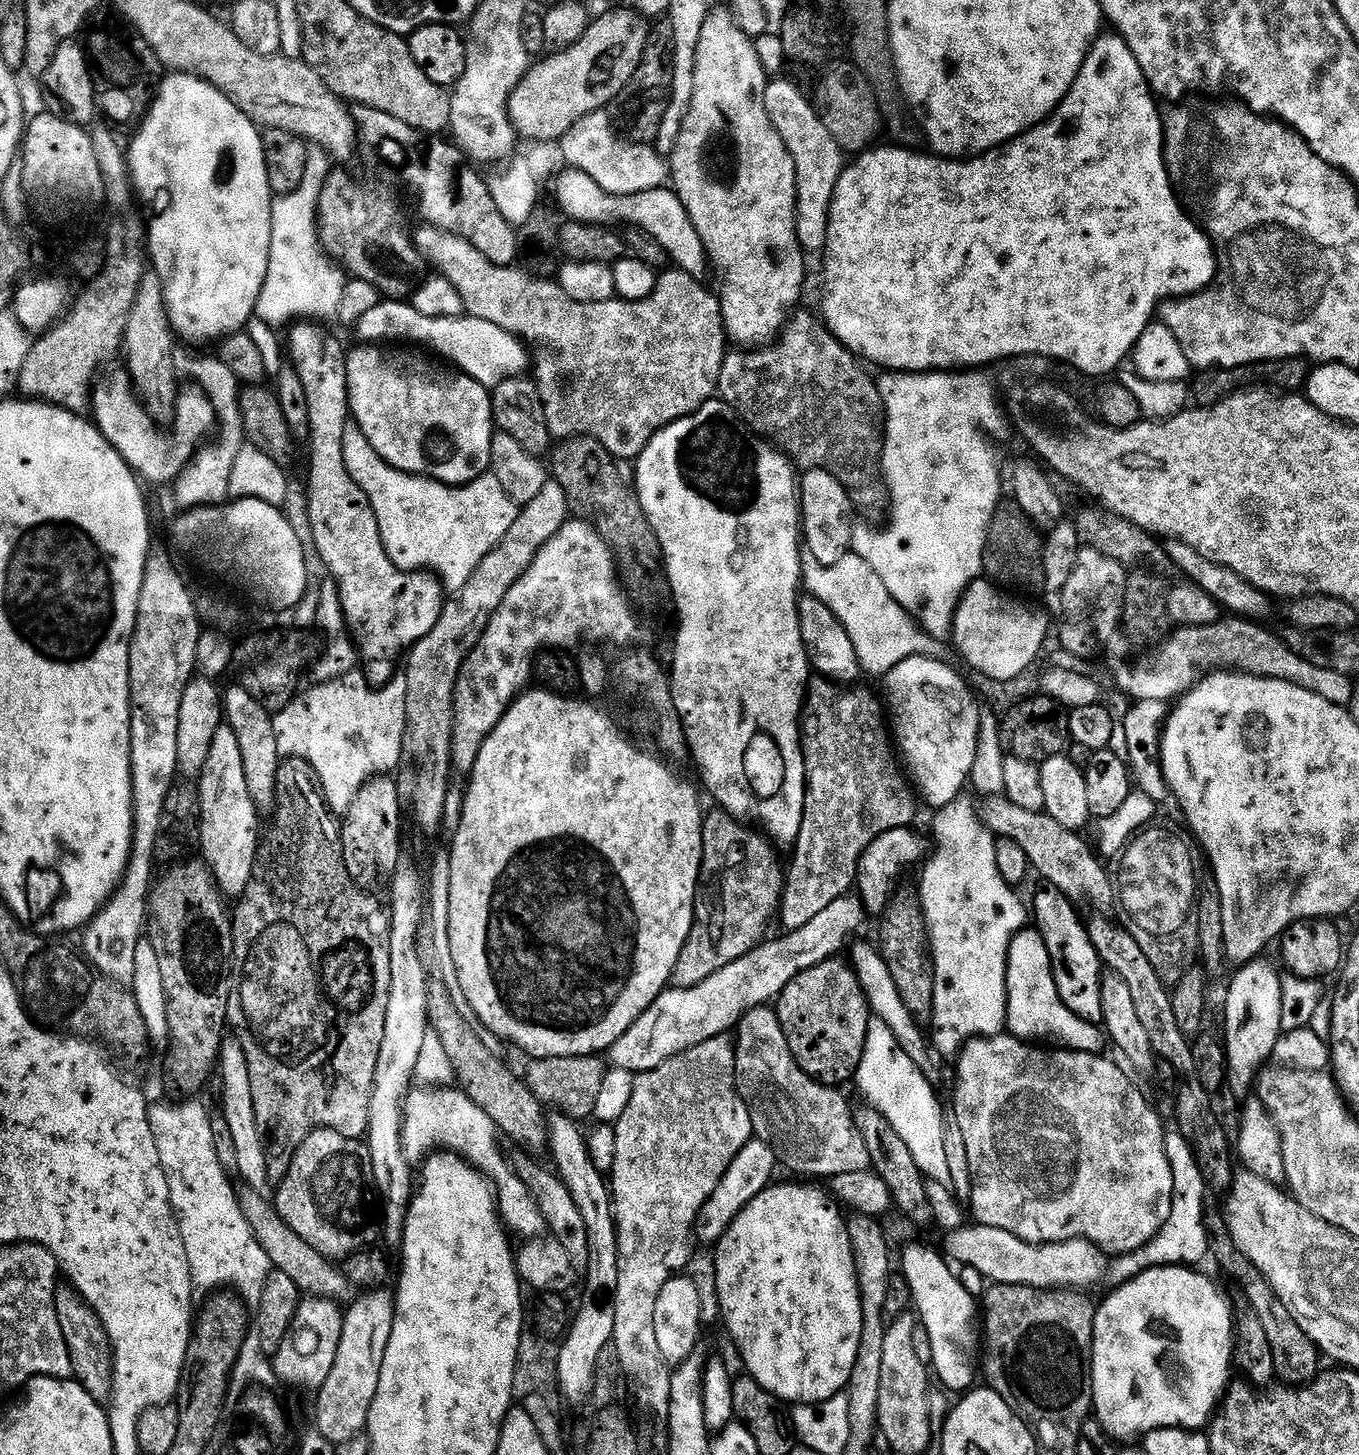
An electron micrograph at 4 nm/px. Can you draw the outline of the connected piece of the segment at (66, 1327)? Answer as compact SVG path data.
M60 1286L56 1290L56 1309L62 1326L62 1334L66 1338L66 1346L70 1350L72 1359L72 1376L92 1397L104 1406L112 1398L112 1365L110 1357L112 1346L108 1343L108 1336L104 1327L90 1305L71 1286Z

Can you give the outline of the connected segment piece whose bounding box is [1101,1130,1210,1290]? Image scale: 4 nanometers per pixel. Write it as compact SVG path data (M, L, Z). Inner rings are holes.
M1168 1130L1164 1134L1164 1149L1170 1162L1170 1170L1174 1174L1174 1194L1172 1209L1160 1233L1149 1244L1143 1244L1136 1252L1123 1253L1111 1257L1106 1274L1101 1280L1105 1289L1118 1288L1125 1282L1137 1277L1147 1268L1163 1268L1165 1266L1196 1266L1203 1256L1209 1255L1208 1235L1204 1225L1204 1176L1202 1167L1194 1153L1193 1145L1180 1130Z

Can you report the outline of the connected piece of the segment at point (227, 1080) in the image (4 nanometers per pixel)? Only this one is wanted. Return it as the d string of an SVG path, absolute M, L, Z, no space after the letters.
M235 1038L225 1039L220 1046L218 1074L224 1083L224 1120L228 1123L226 1136L234 1140L238 1154L238 1166L243 1181L254 1190L263 1193L269 1187L270 1153L265 1150L258 1134L258 1122L254 1118L254 1098L250 1094L250 1057L244 1053L245 1045Z

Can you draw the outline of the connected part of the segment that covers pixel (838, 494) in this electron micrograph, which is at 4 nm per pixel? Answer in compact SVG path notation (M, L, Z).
M808 470L803 473L804 481L800 484L800 528L804 531L804 545L802 551L810 554L814 551L814 562L820 566L836 566L838 558L842 554L850 551L854 529L852 529L852 520L854 521L854 509L848 491L840 485L830 474Z

